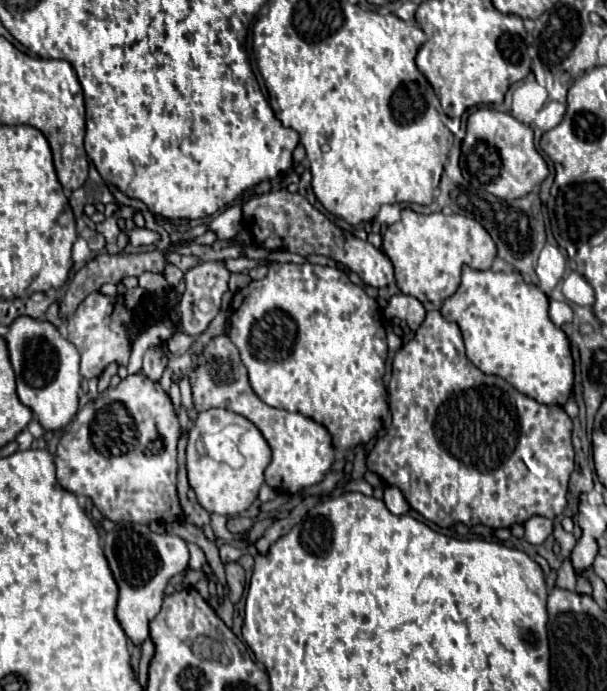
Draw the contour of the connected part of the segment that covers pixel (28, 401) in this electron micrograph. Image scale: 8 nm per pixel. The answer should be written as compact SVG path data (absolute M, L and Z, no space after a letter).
M20 316L10 326L6 336L12 368L16 372L18 398L28 406L44 430L64 430L78 412L78 392L80 392L80 354L78 350L58 334L56 326L50 322Z

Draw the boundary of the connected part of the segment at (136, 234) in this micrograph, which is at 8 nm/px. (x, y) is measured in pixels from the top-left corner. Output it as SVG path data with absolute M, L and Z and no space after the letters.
M124 220L118 221L119 228L125 231L130 236L130 244L132 246L142 246L142 244L154 244L160 240L160 234L154 232L154 230L148 230L148 228L132 228L127 230Z

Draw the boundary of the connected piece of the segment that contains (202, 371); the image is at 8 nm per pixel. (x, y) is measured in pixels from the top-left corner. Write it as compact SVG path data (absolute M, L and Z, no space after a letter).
M228 336L214 338L214 344L198 356L196 370L190 374L190 382L198 412L208 408L230 408L258 426L258 430L264 434L266 442L272 448L272 464L266 468L264 474L268 486L272 486L274 490L296 494L298 490L310 488L324 480L326 472L334 464L334 444L330 432L322 424L314 422L312 418L300 412L288 412L264 404L250 388L248 374L240 362L238 348L230 342Z

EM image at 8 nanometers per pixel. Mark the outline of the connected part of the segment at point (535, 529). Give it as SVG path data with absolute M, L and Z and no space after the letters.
M532 516L526 524L524 524L524 538L530 544L542 544L552 532L554 532L554 520L544 518L544 516Z

